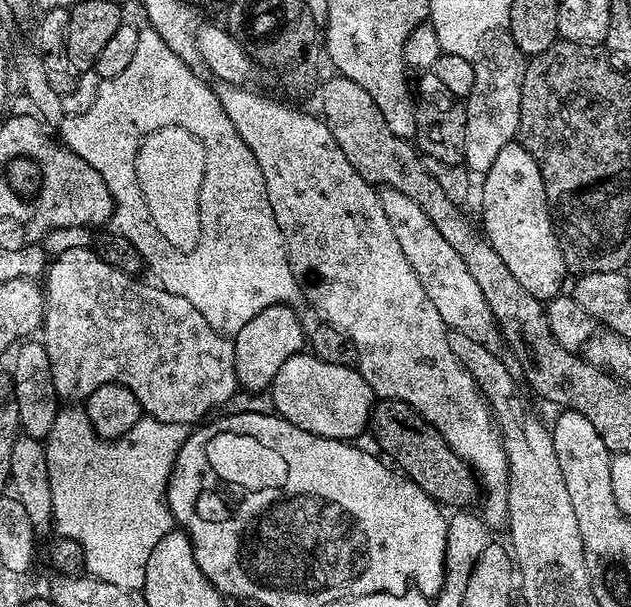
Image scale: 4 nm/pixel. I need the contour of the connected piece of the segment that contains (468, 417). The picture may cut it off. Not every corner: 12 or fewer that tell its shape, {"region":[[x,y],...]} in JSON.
{"region":[[216,95],[303,301],[508,520],[508,457],[377,187],[327,122]]}

